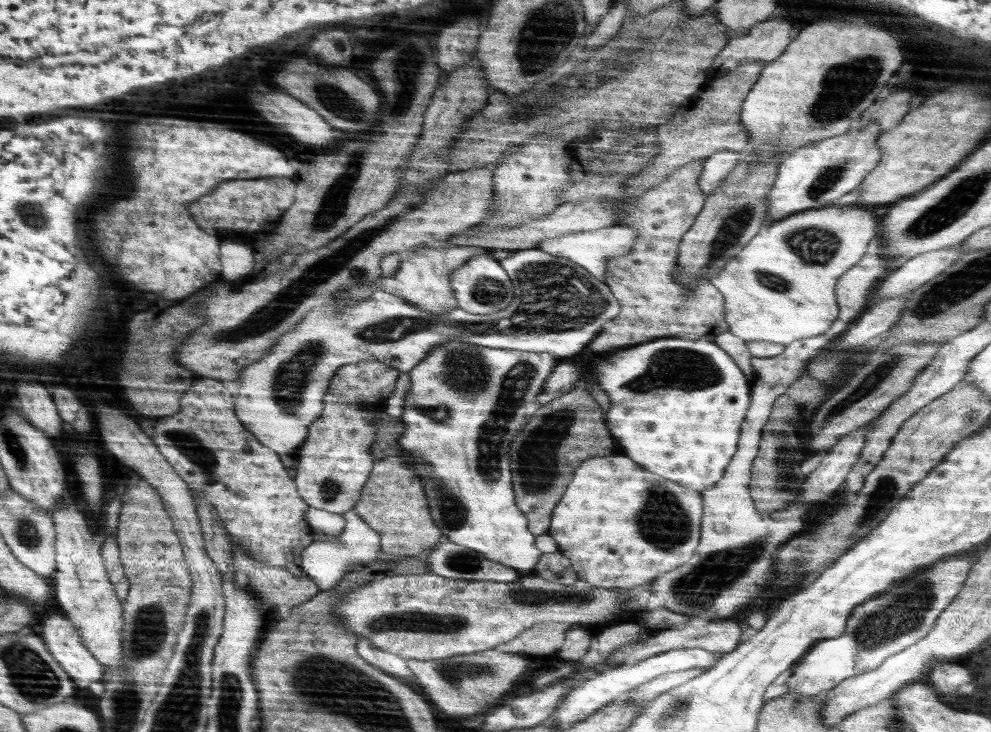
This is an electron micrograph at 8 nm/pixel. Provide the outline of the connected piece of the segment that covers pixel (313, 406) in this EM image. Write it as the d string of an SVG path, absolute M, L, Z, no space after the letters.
M510 250L510 256L500 259L498 263L504 267L513 282L514 298L506 310L492 314L470 314L456 307L450 309L448 313L436 315L416 307L414 303L398 295L380 289L374 290L371 297L353 306L346 307L346 304L340 306L336 301L332 301L324 307L314 308L294 329L286 331L274 343L274 347L270 347L268 353L264 353L256 363L250 363L242 369L240 377L236 380L235 391L238 393L234 404L236 418L246 430L250 430L256 436L258 442L280 455L283 458L284 468L289 470L292 461L288 460L288 457L306 438L308 426L322 417L325 391L329 388L330 379L338 367L376 359L384 364L389 363L400 370L400 373L408 373L428 356L428 352L432 352L436 346L448 340L506 351L552 353L557 358L566 360L564 356L578 354L582 348L586 348L620 312L619 302L606 283L594 278L585 268L573 264L567 258L556 258L548 253L544 254L542 250Z

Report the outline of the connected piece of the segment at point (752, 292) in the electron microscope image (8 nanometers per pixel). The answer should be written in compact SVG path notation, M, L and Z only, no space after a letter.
M834 204L830 205L832 208L826 206L800 211L779 221L775 220L764 234L756 233L738 256L730 258L720 269L720 273L716 273L710 280L724 297L724 320L734 336L743 341L767 340L789 345L800 339L820 336L830 330L834 318L838 318L839 314L836 300L838 278L864 257L868 243L880 232L881 226L881 216L874 214L872 210L834 208Z

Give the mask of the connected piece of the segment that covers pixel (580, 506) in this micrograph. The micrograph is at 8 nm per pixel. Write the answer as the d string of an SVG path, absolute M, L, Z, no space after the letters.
M628 456L590 458L575 470L572 480L554 507L549 530L559 552L570 559L572 568L584 582L612 590L629 589L647 584L666 572L682 566L695 553L699 543L703 502L701 493L632 462Z

